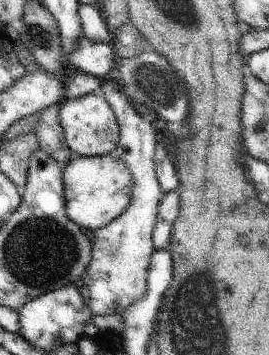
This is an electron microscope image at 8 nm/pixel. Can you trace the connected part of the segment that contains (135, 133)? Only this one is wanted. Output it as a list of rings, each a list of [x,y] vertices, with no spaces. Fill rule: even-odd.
[[[105,80],[100,94],[113,108],[120,127],[118,146],[112,156],[122,159],[128,165],[134,186],[129,207],[108,226],[90,233],[92,258],[87,271],[82,275],[79,288],[95,316],[122,316],[129,306],[142,300],[147,293],[150,257],[156,250],[152,233],[156,226],[158,205],[163,197],[154,162],[157,131],[149,120],[146,121],[135,110],[132,99],[123,91],[121,84]]]

